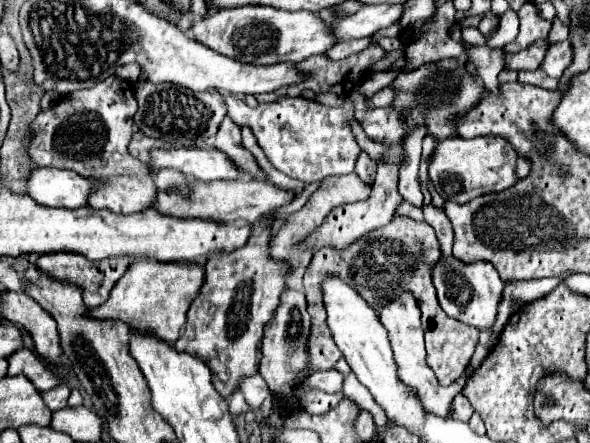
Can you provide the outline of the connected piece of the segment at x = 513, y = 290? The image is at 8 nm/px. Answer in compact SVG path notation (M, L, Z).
M564 274L564 276L558 276L558 278L538 278L538 280L508 280L506 284L504 284L504 294L502 294L502 300L498 306L498 314L496 317L496 321L490 328L486 328L480 331L479 334L479 342L485 346L489 347L491 345L493 336L499 334L506 322L507 319L512 315L512 307L516 302L528 303L536 300L536 298L540 298L540 296L544 296L544 294L548 294L552 288L556 288L564 278L566 278L568 274Z

